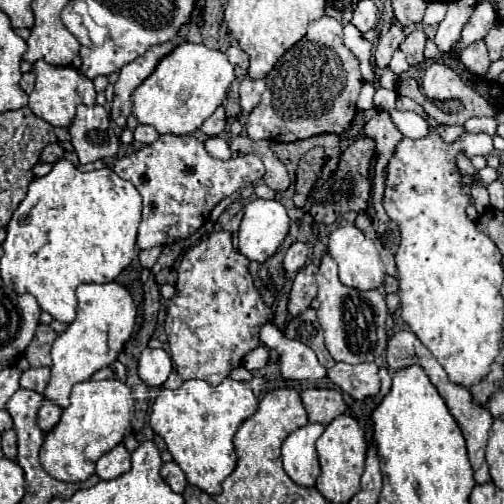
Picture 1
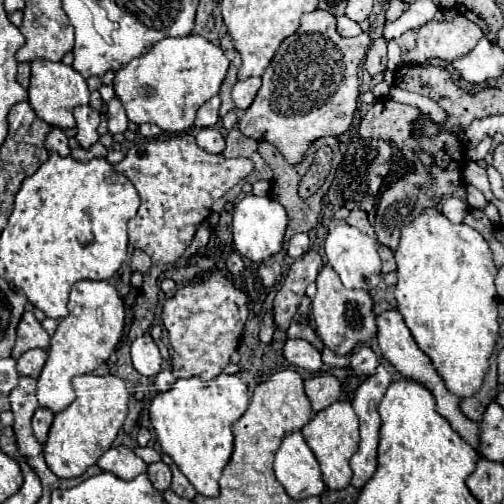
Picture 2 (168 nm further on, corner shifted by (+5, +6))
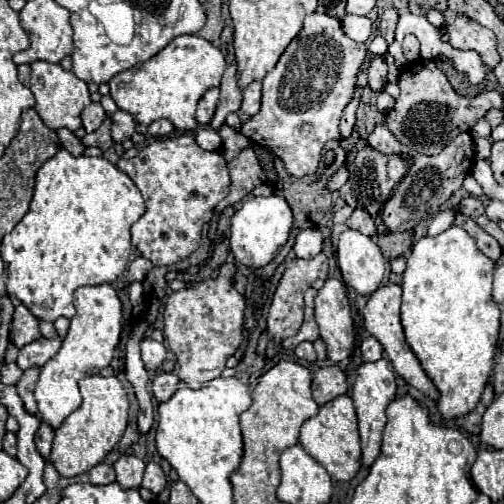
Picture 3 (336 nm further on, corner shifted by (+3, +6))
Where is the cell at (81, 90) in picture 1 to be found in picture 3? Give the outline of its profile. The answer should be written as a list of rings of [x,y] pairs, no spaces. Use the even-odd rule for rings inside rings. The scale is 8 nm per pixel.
[[[35,61],[31,63],[31,93],[35,95],[35,111],[43,119],[43,123],[51,129],[67,127],[69,131],[75,131],[81,127],[79,113],[91,105],[87,83],[77,79],[71,71],[63,69],[61,65],[49,63],[49,61]]]

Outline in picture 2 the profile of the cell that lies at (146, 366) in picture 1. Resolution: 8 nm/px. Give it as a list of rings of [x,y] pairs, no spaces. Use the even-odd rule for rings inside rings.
[[[143,335],[131,343],[131,359],[133,367],[145,377],[153,377],[161,371],[163,359],[151,335]]]

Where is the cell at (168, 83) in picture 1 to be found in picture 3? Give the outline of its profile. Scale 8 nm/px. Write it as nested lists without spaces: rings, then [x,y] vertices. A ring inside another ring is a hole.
[[[179,35],[149,61],[117,73],[109,87],[117,107],[131,113],[137,123],[151,125],[157,119],[167,119],[179,131],[193,131],[197,127],[195,107],[199,99],[207,89],[219,87],[225,69],[225,57],[215,45],[199,35]]]

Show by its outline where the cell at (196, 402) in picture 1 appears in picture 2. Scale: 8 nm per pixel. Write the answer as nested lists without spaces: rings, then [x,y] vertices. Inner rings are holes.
[[[217,375],[211,381],[199,377],[177,379],[173,387],[159,393],[149,409],[157,441],[165,455],[173,459],[179,471],[191,481],[197,493],[205,497],[219,495],[219,477],[233,453],[231,425],[247,411],[249,391],[237,375]]]

